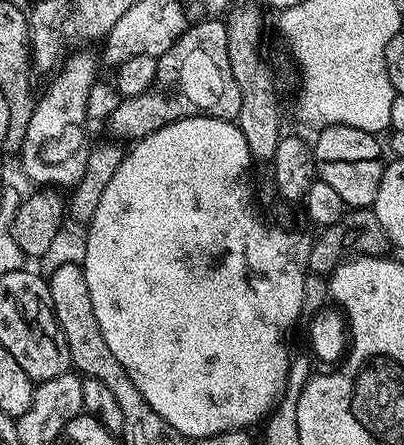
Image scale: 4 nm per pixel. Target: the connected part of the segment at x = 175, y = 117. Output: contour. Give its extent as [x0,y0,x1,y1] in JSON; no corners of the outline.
[110,19,242,139]

